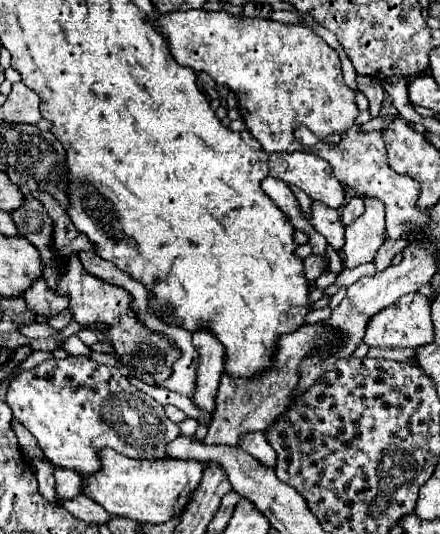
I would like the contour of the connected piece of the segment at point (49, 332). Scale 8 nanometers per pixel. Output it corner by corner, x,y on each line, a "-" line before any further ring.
27,324
25,328
21,328
21,334
27,338
53,338
57,334
57,330
53,330
49,324

